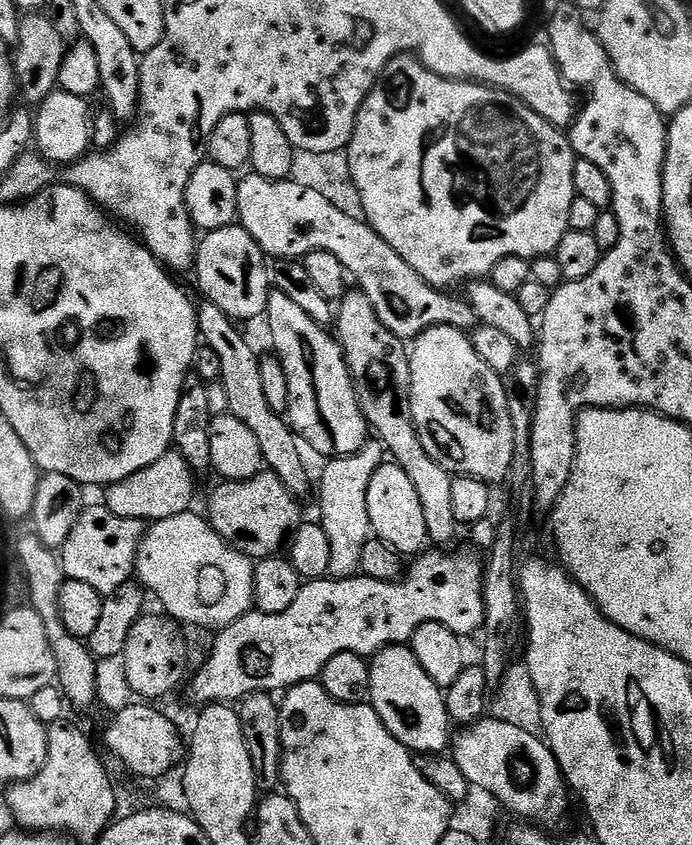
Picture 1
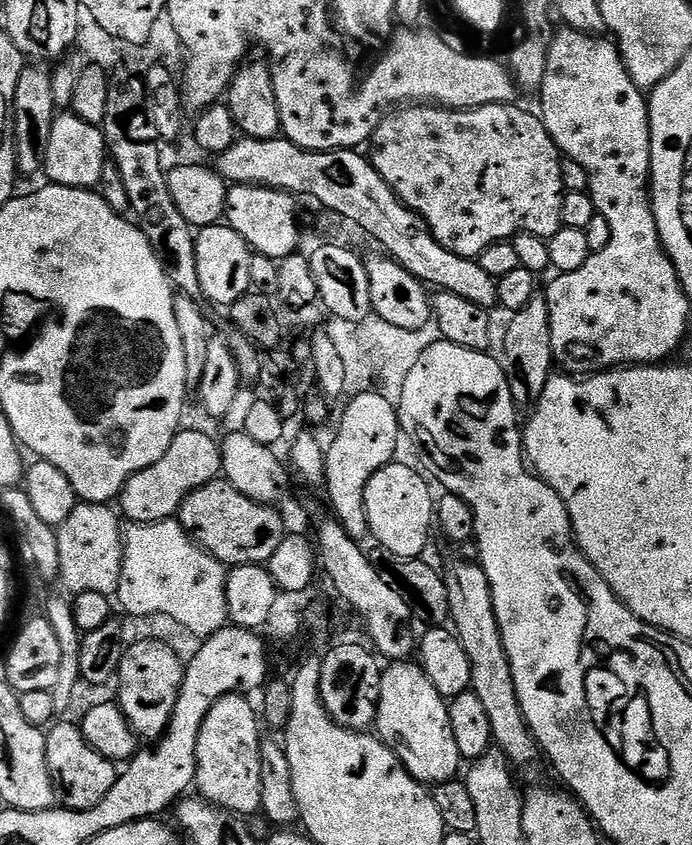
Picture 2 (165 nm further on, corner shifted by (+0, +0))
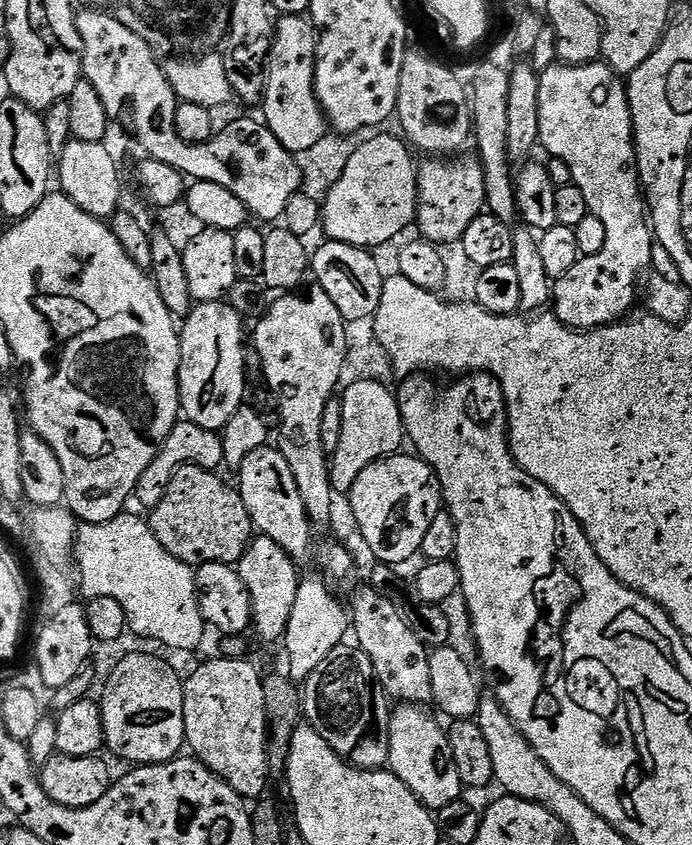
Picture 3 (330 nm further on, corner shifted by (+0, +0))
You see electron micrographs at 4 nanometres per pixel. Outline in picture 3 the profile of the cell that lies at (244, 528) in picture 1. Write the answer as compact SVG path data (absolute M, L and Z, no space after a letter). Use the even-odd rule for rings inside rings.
M196 464L182 466L176 471L174 478L170 478L170 486L162 502L158 502L158 506L150 512L152 533L156 535L158 542L162 542L162 546L167 552L174 554L174 558L193 566L206 562L239 565L254 539L252 519L242 502L239 491L233 485L231 488L222 477L216 475L220 474L200 468Z

